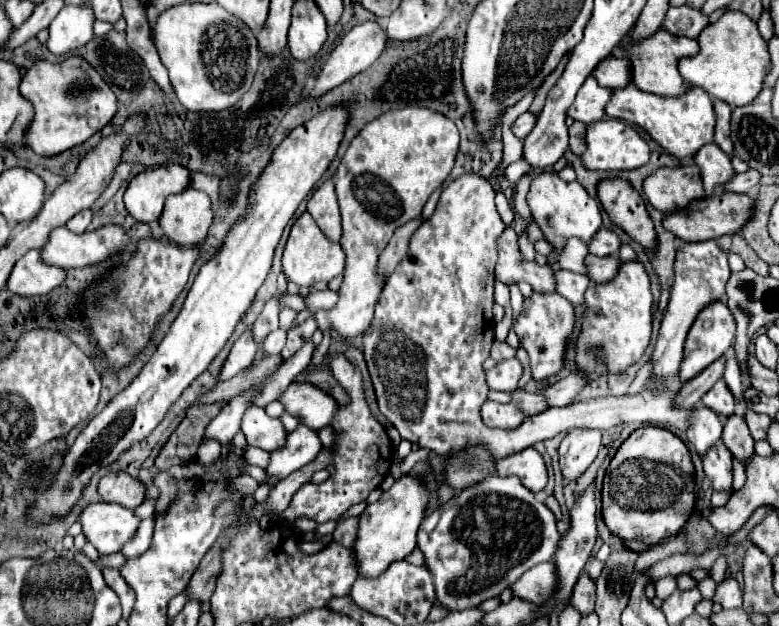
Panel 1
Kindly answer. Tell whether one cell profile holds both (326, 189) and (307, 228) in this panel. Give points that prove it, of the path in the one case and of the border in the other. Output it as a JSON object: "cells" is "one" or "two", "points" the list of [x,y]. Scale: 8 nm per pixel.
{"cells":"two","points":[[307,211],[330,240],[339,242]]}

